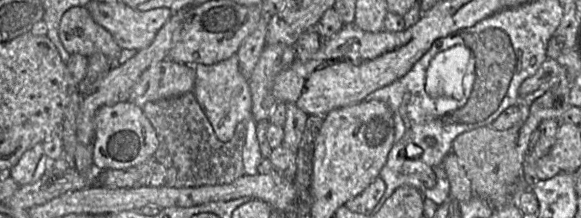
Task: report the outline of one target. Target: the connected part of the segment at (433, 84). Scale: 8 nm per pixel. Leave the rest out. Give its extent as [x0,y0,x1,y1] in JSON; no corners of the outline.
[425,46,473,97]

